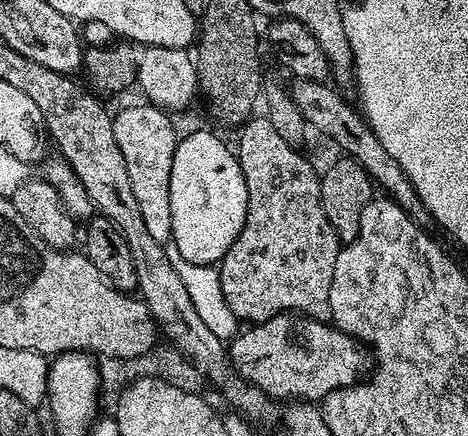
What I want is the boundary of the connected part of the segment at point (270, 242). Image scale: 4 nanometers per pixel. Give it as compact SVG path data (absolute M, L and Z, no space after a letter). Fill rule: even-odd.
M255 114L238 129L237 155L241 174L245 174L247 213L241 234L229 246L219 261L221 294L229 304L229 310L241 322L264 324L269 318L282 312L294 312L312 316L314 320L331 320L329 286L333 286L333 269L337 267L337 254L341 247L339 235L329 226L325 210L321 206L321 176L302 156L300 149L277 134L276 127L266 115Z

